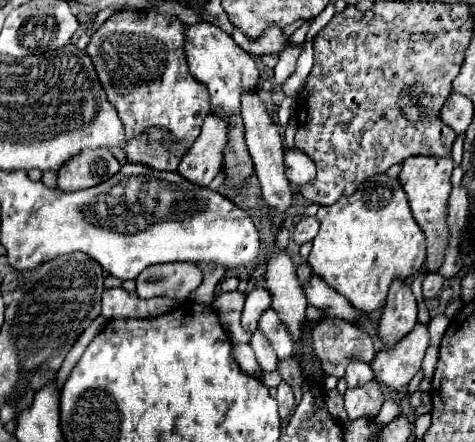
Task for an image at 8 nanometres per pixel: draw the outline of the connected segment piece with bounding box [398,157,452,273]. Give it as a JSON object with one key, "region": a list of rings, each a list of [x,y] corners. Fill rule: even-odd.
{"region":[[[408,157],[402,161],[402,169],[398,175],[398,181],[408,197],[412,215],[420,229],[426,235],[426,245],[428,245],[428,259],[426,259],[426,269],[438,271],[442,265],[444,257],[444,247],[446,247],[446,235],[448,235],[448,225],[446,225],[446,201],[452,191],[450,185],[450,175],[452,175],[452,157],[448,159],[436,159],[436,157]]]}

